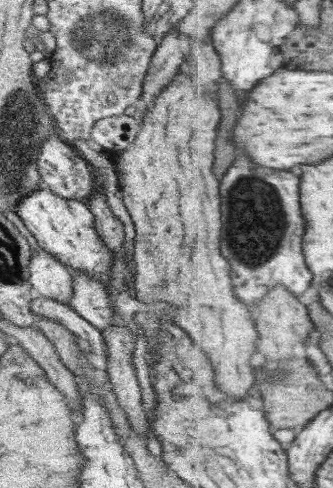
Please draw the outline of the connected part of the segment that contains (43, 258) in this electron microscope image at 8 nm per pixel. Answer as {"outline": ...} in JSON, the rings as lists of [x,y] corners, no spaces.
{"outline":[[[38,248],[30,251],[27,269],[30,287],[35,295],[67,303],[72,296],[72,277],[60,261]]]}

